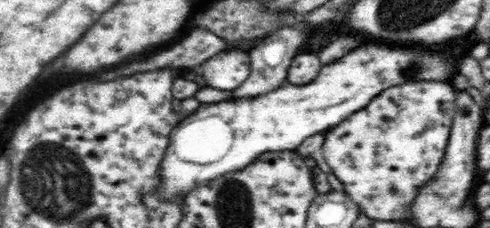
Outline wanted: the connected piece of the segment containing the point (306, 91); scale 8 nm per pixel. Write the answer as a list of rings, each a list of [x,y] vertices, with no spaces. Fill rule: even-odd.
[[[370,41],[369,45],[361,45],[333,65],[322,65],[313,83],[293,85],[286,83],[281,89],[270,90],[254,98],[238,98],[222,100],[220,102],[201,104],[199,108],[185,117],[173,129],[169,136],[169,145],[162,154],[159,171],[159,185],[157,195],[161,201],[175,201],[181,199],[196,188],[203,187],[221,176],[233,172],[243,172],[260,156],[269,152],[295,151],[308,137],[317,133],[327,132],[344,121],[349,114],[363,109],[377,97],[378,93],[392,85],[401,85],[408,81],[444,81],[450,83],[457,72],[457,63],[462,56],[453,56],[451,47],[441,52],[417,53],[417,49],[398,49],[393,46],[376,45]]]

